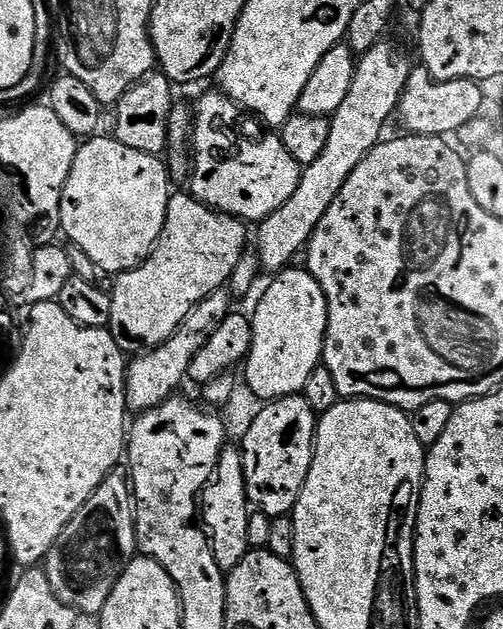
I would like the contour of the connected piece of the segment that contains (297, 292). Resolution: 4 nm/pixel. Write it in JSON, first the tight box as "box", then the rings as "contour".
{"box":[243,268,329,400],"contour":[[[286,268],[276,271],[269,287],[261,294],[257,307],[251,310],[253,339],[249,356],[243,363],[245,382],[249,390],[260,400],[286,398],[301,394],[307,384],[307,376],[322,365],[325,353],[325,333],[329,323],[327,300],[323,288],[309,274],[308,269]]]}

